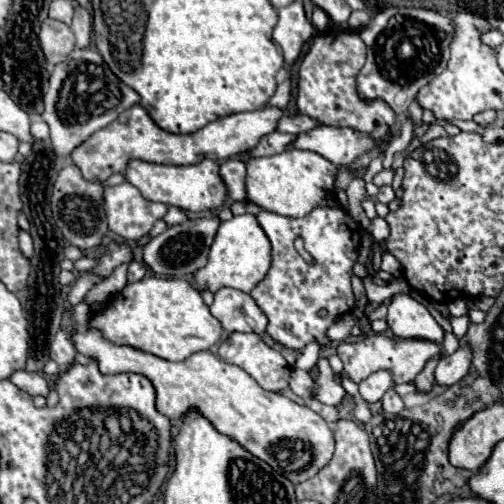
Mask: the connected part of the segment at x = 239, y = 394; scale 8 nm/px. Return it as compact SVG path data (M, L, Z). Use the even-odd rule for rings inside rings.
M92 327L72 331L70 339L72 339L76 351L90 357L90 359L94 359L98 363L100 373L104 373L104 375L116 375L116 373L140 373L140 375L144 375L156 389L156 409L162 415L166 415L168 419L178 419L180 421L180 419L184 419L186 413L196 409L202 417L206 417L214 425L214 429L218 433L228 435L230 439L238 441L254 457L258 457L258 459L262 459L266 463L278 463L278 473L282 473L294 485L314 477L330 461L330 457L334 453L332 429L328 427L328 423L318 413L314 413L310 407L304 407L304 405L298 405L298 403L290 401L288 397L284 397L280 393L272 393L272 391L262 389L240 367L224 363L222 359L218 359L210 351L200 351L200 353L190 355L184 361L172 363L172 361L166 361L166 359L156 357L152 353L132 349L130 345L114 345L98 329L92 329Z

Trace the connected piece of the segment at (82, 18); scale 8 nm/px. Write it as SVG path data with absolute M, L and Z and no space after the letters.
M78 7L74 11L74 21L70 25L74 37L76 37L76 47L78 49L86 49L90 47L92 41L92 17L84 7Z

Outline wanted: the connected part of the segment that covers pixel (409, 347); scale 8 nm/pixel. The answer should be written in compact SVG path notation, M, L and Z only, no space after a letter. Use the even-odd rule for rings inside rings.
M368 335L364 341L358 343L342 343L338 345L338 357L344 361L346 375L360 383L368 375L372 375L378 369L386 369L392 373L394 383L410 383L420 369L426 365L428 359L442 353L442 345L436 341L424 341L424 339L392 339L386 335Z

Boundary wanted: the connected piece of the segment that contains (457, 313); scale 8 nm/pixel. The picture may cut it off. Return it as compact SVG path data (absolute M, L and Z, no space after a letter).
M455 299L447 305L449 313L453 317L460 317L468 314L469 307L468 304L462 299Z

